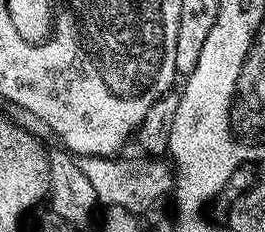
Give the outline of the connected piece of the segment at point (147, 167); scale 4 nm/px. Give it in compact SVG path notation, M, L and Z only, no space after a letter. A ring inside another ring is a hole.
M77 156L75 161L95 188L99 204L124 207L125 210L144 215L149 212L151 206L163 200L163 196L173 190L173 168L163 158L141 156L136 159Z

